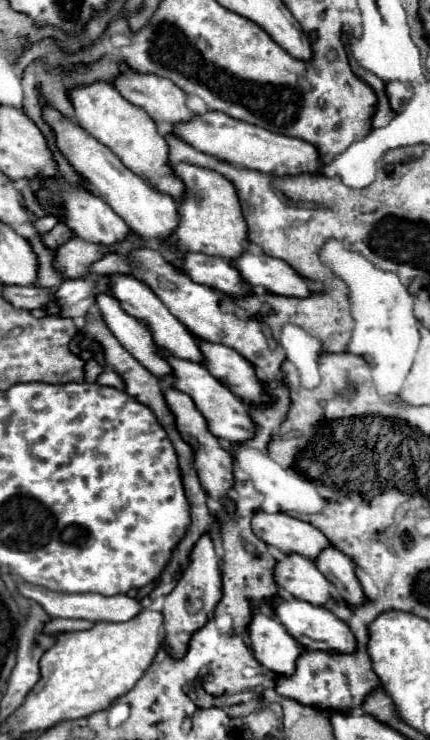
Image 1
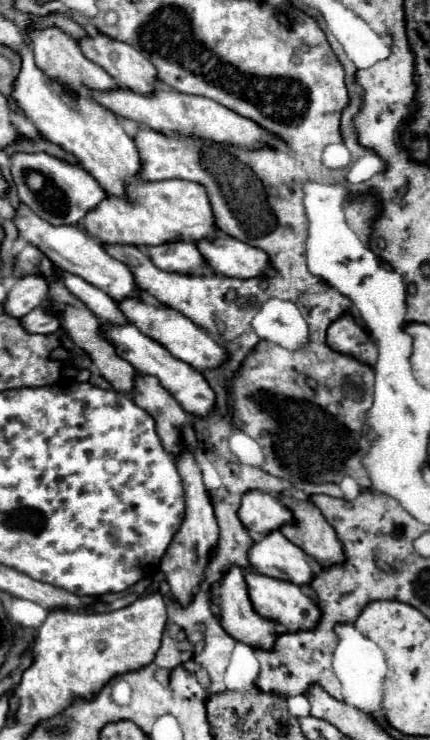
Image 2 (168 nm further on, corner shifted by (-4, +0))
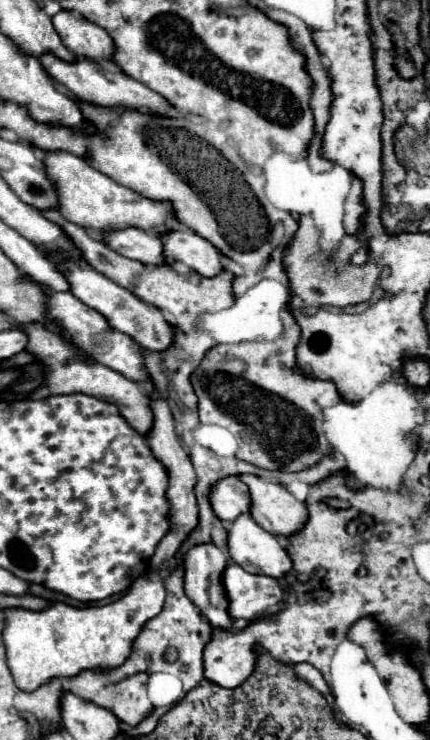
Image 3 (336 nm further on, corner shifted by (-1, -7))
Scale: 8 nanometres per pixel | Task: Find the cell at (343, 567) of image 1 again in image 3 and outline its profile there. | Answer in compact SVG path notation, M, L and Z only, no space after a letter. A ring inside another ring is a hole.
M238 475L250 489L250 515L268 533L288 537L292 531L304 527L308 519L306 505L298 501L282 485L258 475Z

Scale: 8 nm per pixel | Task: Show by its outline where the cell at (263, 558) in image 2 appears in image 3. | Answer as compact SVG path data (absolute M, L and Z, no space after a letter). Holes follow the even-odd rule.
M242 513L240 517L236 517L232 521L232 527L228 531L228 553L230 559L244 567L246 571L252 571L256 575L268 575L268 577L284 577L290 569L292 569L292 561L288 559L288 553L284 551L282 543L278 541L278 537L274 537L272 533L264 531L248 513Z

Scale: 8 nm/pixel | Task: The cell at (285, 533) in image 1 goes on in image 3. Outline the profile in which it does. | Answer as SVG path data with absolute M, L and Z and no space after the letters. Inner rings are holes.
M234 475L218 479L210 487L208 499L218 519L226 523L236 519L236 515L248 513L248 487L244 487L244 483Z

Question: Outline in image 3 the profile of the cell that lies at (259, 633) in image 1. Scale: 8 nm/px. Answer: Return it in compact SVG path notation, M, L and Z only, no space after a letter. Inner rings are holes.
M200 543L186 551L184 557L184 591L192 599L192 603L204 613L212 627L230 629L230 615L228 615L228 599L224 595L224 587L220 587L220 571L224 571L224 563L228 563L226 547L216 543Z

